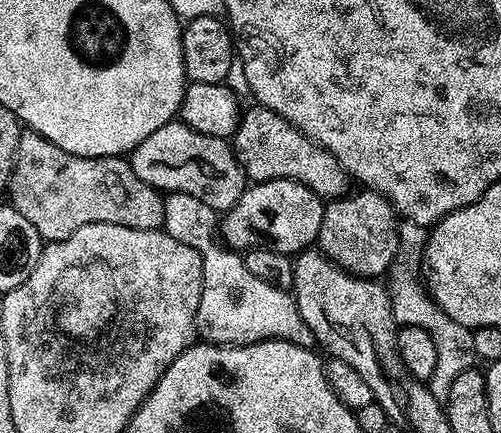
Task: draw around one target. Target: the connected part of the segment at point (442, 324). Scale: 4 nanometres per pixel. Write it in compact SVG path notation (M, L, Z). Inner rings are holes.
M403 221L397 230L399 246L388 273L388 278L391 279L390 284L388 283L391 308L399 327L416 326L430 334L430 338L434 342L435 366L428 383L434 398L441 405L445 405L448 394L450 394L450 386L454 383L455 378L475 365L477 357L474 352L472 330L466 325L458 324L456 320L451 320L419 280L422 272L424 246L427 242L427 229L413 222Z

